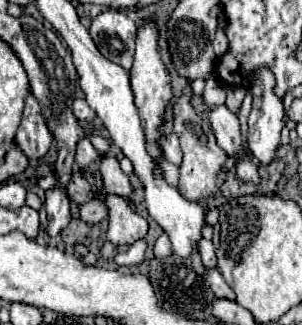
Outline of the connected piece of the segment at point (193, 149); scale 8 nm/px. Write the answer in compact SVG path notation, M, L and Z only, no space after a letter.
M188 85L184 95L180 97L180 101L174 105L174 131L180 137L180 145L182 145L182 165L180 165L180 193L190 199L190 201L202 201L202 199L210 199L226 181L226 171L224 171L224 163L228 161L228 155L218 147L216 137L210 129L210 123L206 121L204 127L204 119L200 113L194 111L192 103L190 103L190 91L192 87Z

